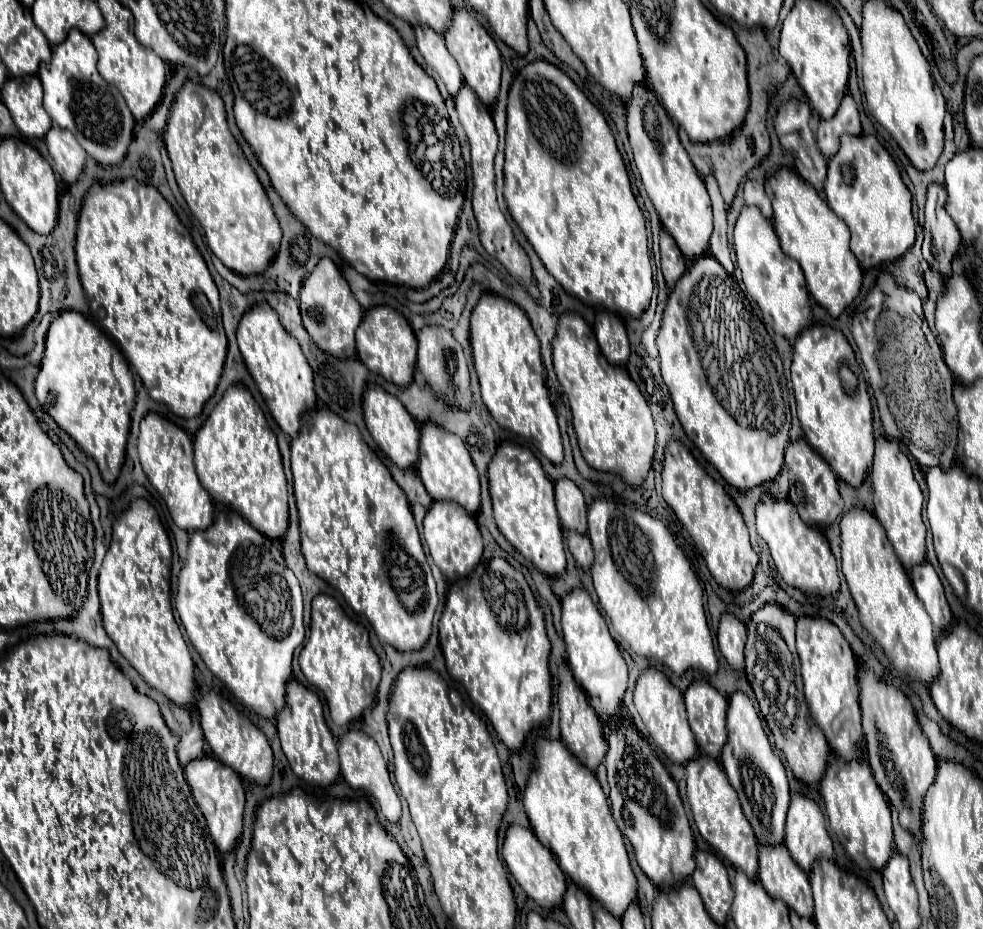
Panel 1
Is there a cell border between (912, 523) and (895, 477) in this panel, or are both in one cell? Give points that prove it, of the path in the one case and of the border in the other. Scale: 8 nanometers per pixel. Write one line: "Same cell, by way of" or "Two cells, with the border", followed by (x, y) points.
Same cell, by way of (900, 501)

